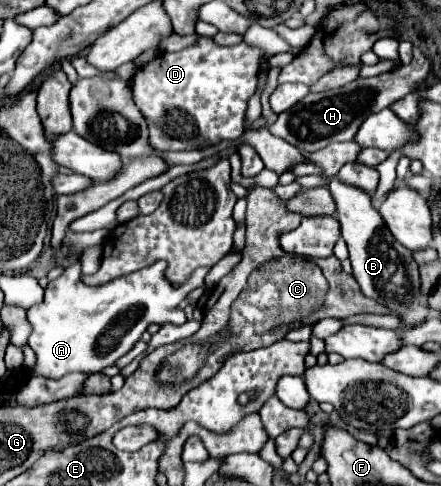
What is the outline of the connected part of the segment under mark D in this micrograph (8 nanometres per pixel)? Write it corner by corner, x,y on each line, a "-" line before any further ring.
205,36
175,54
159,54
141,66
133,76
131,94
147,122
149,146
155,150
203,150
221,140
237,140
243,134
247,102
255,94
257,72
259,50
243,44
219,46

